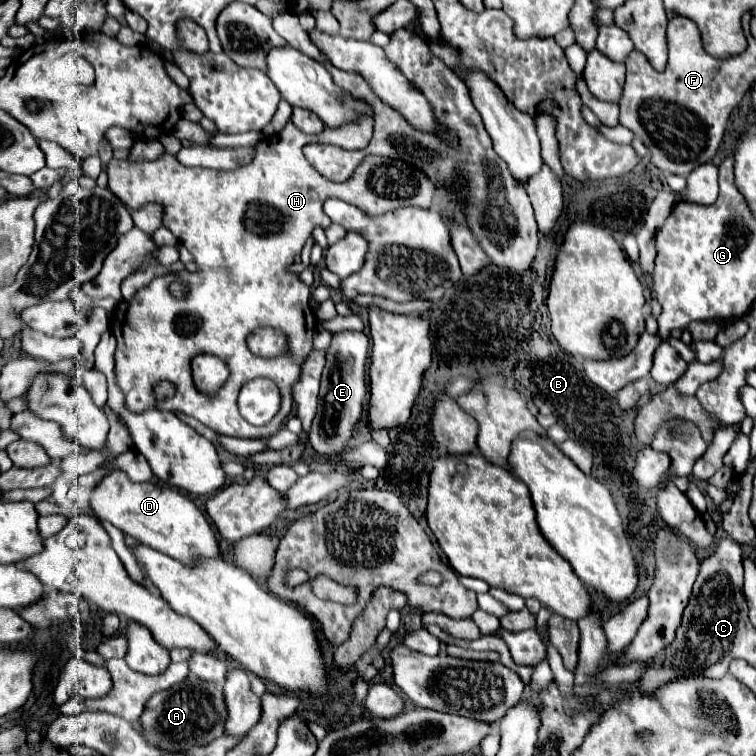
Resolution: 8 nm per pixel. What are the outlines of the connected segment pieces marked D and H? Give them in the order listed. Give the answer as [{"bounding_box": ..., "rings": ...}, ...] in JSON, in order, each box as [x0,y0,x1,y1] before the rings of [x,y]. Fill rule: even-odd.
[{"bounding_box":[92,472,218,564],"rings":[[[114,472],[92,488],[92,514],[98,520],[114,524],[138,542],[184,564],[192,564],[198,558],[218,556],[218,534],[206,522],[196,504],[180,490],[160,486],[156,482],[136,484],[124,472]]]},{"bounding_box":[106,116,434,438],"rings":[[[360,116],[360,120],[356,120],[356,124],[342,124],[340,128],[328,128],[328,126],[326,126],[326,128],[324,128],[320,134],[316,134],[316,136],[308,136],[308,134],[300,132],[294,124],[286,124],[286,128],[284,128],[280,134],[273,138],[264,138],[264,140],[261,140],[262,142],[260,141],[256,144],[254,162],[248,164],[246,168],[240,168],[240,170],[221,171],[210,170],[210,168],[188,168],[188,166],[180,164],[172,154],[166,154],[166,152],[164,152],[160,158],[152,160],[152,162],[146,162],[146,160],[140,160],[140,162],[130,162],[130,160],[110,160],[110,164],[108,164],[108,168],[106,168],[106,172],[108,172],[108,188],[110,188],[110,190],[112,190],[112,192],[114,192],[114,194],[116,194],[128,208],[140,208],[142,204],[146,204],[146,202],[142,202],[142,198],[148,200],[150,196],[152,196],[152,202],[160,202],[164,207],[164,226],[166,226],[168,230],[172,230],[172,234],[174,234],[174,236],[188,248],[188,252],[194,256],[196,264],[200,266],[200,272],[196,272],[196,274],[192,274],[192,272],[180,272],[180,274],[168,274],[168,276],[162,276],[162,278],[154,278],[154,280],[152,280],[144,290],[140,290],[132,300],[120,301],[113,312],[114,318],[112,321],[114,322],[112,322],[112,334],[114,334],[116,342],[118,342],[118,346],[116,346],[116,354],[114,354],[114,356],[116,356],[116,368],[114,368],[114,374],[116,374],[116,384],[118,384],[118,388],[122,390],[122,394],[124,394],[124,402],[128,404],[128,410],[130,410],[130,412],[142,412],[142,410],[154,408],[156,402],[154,402],[154,398],[152,398],[152,386],[154,386],[156,382],[160,382],[160,380],[170,380],[170,382],[176,384],[176,396],[174,396],[172,400],[168,400],[168,402],[162,404],[164,410],[188,414],[188,416],[200,420],[204,426],[208,426],[210,430],[214,430],[214,432],[220,434],[220,436],[232,436],[232,438],[270,438],[270,436],[274,436],[276,432],[280,432],[282,424],[286,422],[286,418],[290,416],[290,410],[292,410],[292,384],[296,384],[296,380],[300,380],[300,372],[302,372],[304,360],[308,358],[308,352],[312,350],[312,338],[314,338],[316,324],[318,324],[314,312],[308,308],[310,288],[304,286],[304,284],[298,280],[298,276],[288,274],[288,272],[286,272],[286,266],[290,266],[290,264],[294,262],[296,254],[302,252],[306,240],[310,238],[310,234],[312,234],[312,230],[314,230],[316,226],[328,228],[328,226],[332,224],[332,222],[328,220],[328,216],[324,216],[324,210],[322,210],[324,200],[326,200],[326,198],[336,198],[336,196],[338,196],[338,198],[342,198],[344,202],[350,202],[350,204],[358,206],[360,210],[364,210],[364,212],[368,212],[368,214],[372,214],[372,216],[376,216],[376,214],[384,214],[384,212],[388,212],[388,210],[396,210],[396,208],[402,208],[402,206],[418,206],[418,208],[430,208],[430,206],[432,206],[434,184],[432,184],[420,170],[406,166],[406,162],[402,162],[402,160],[384,158],[384,156],[366,156],[366,158],[362,160],[362,164],[354,170],[354,174],[352,174],[346,182],[332,182],[332,180],[324,178],[320,172],[316,172],[316,170],[306,162],[306,158],[302,156],[302,146],[304,146],[304,144],[310,144],[310,142],[328,142],[328,144],[334,144],[334,146],[344,146],[344,148],[348,148],[348,150],[362,150],[362,148],[368,146],[370,130],[372,130],[372,118],[370,118],[370,116]],[[172,282],[184,282],[184,284],[188,286],[188,294],[186,294],[182,300],[180,300],[180,298],[174,298],[174,296],[170,294],[170,284],[172,284]],[[256,328],[274,328],[274,330],[280,330],[280,332],[288,338],[288,352],[286,352],[284,356],[274,356],[274,358],[260,358],[260,356],[252,354],[252,352],[248,350],[246,338],[248,338]],[[198,354],[216,354],[216,356],[222,358],[222,360],[228,364],[228,368],[230,368],[230,378],[228,378],[228,382],[224,384],[224,388],[220,388],[220,392],[218,392],[212,400],[210,400],[208,396],[200,394],[200,392],[194,388],[194,382],[192,382],[192,368],[190,368],[190,362],[192,362],[192,358],[198,356]],[[256,376],[272,378],[272,380],[278,384],[280,394],[282,394],[282,406],[280,406],[278,416],[276,416],[268,426],[262,426],[262,428],[256,428],[256,426],[248,424],[248,422],[240,416],[240,412],[238,412],[238,402],[236,402],[236,400],[238,400],[238,392],[240,392],[240,388],[242,388],[248,380],[252,380],[252,378],[256,378]]]}]

